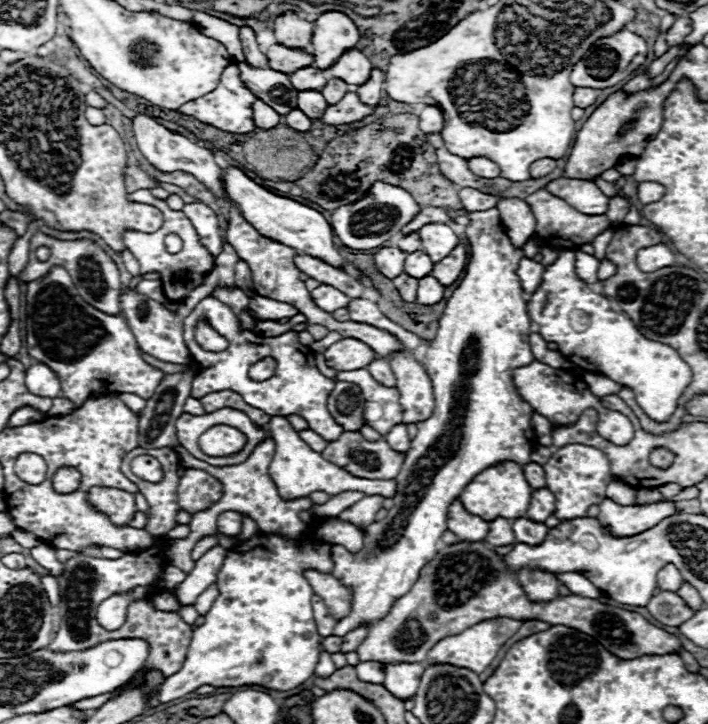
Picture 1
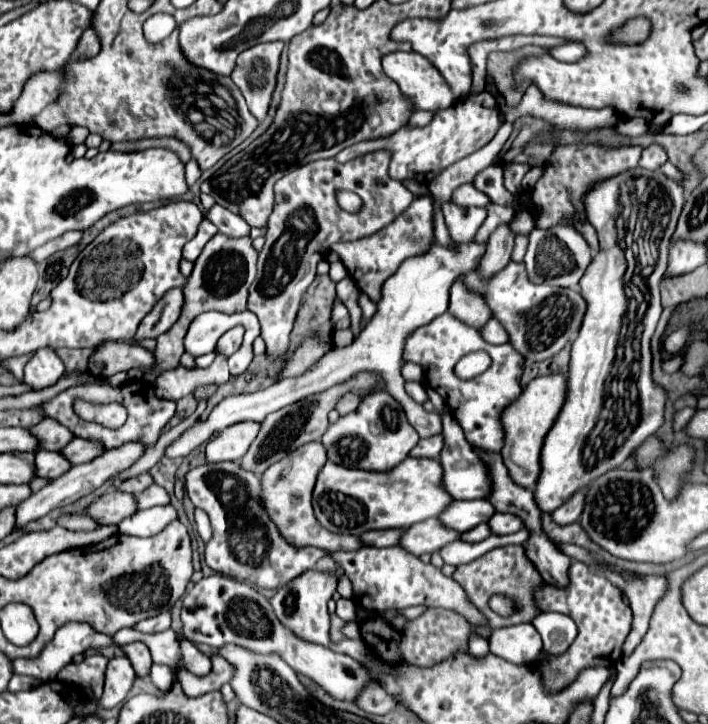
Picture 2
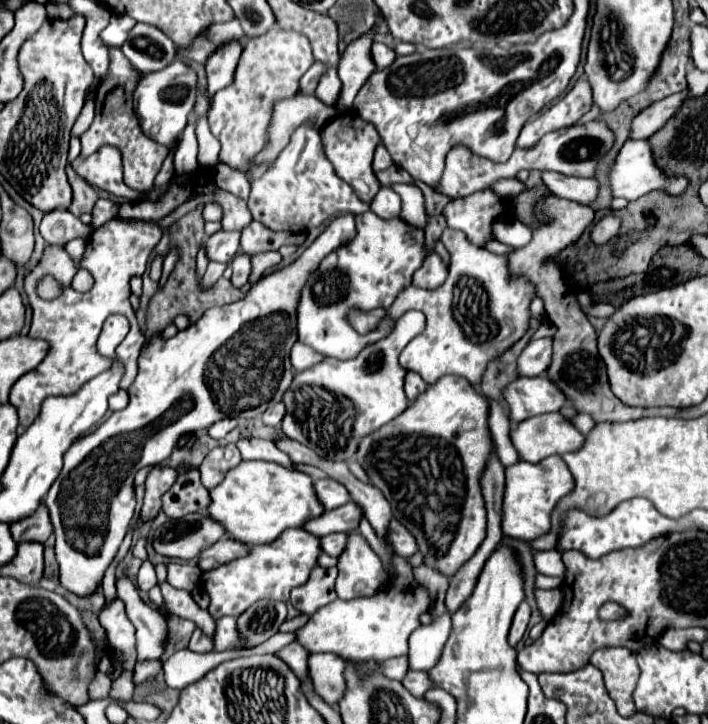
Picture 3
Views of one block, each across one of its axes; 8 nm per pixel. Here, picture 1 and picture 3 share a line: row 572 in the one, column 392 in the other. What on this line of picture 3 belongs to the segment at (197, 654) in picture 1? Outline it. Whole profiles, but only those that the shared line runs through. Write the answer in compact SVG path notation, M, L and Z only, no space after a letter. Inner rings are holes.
M364 212L356 216L356 236L330 252L320 266L310 272L298 300L296 308L296 330L302 344L314 348L324 356L338 360L354 358L364 346L390 334L390 324L382 322L378 330L368 334L358 334L350 322L350 310L370 312L374 308L388 308L398 292L412 284L412 274L426 260L426 240L424 230L408 224L402 218L378 218L374 212Z

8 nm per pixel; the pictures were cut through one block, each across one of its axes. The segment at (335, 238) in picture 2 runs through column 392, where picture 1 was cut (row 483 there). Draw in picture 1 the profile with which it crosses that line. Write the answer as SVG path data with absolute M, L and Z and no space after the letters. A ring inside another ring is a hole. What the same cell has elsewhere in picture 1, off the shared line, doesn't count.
M190 468L178 484L178 506L190 514L210 508L222 496L222 484L204 470Z

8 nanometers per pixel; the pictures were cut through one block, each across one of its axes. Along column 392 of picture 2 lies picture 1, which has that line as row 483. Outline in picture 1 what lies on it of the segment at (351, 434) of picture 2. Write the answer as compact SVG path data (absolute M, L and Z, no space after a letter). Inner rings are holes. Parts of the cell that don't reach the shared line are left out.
M490 208L486 212L468 212L470 224L466 226L466 238L470 240L470 258L464 270L464 278L460 286L446 300L446 308L438 320L438 332L426 350L426 358L422 360L426 374L434 386L436 406L428 420L418 422L418 434L410 444L406 454L406 462L402 464L402 472L396 476L398 490L394 496L394 508L388 510L388 516L380 522L370 524L364 536L364 548L360 554L348 554L344 546L332 546L330 554L334 560L334 570L330 572L344 586L354 588L352 612L342 618L332 634L344 636L346 632L358 628L362 622L376 622L398 600L404 596L426 562L430 562L438 552L438 542L446 530L446 514L448 506L458 500L462 488L484 468L510 460L518 464L530 462L530 452L534 448L534 430L530 426L532 408L520 398L516 392L512 370L520 366L528 366L534 356L528 344L530 336L530 316L528 302L524 290L518 280L518 262L524 258L522 248L516 248L506 234L498 208Z

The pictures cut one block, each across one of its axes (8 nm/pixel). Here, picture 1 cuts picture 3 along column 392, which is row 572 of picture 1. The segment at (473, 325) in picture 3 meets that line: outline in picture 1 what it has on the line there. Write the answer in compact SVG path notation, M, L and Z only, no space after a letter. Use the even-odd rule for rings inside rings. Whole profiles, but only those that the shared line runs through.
M306 570L306 580L310 582L314 594L318 594L324 604L328 606L328 612L336 618L342 620L346 614L350 614L352 608L352 588L342 586L336 578L329 574L316 572L316 570Z

